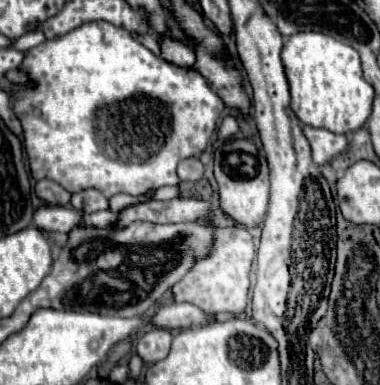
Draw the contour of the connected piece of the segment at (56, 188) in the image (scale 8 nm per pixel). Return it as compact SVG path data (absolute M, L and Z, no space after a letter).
M50 179L38 181L34 191L46 205L68 205L70 203L70 193Z

